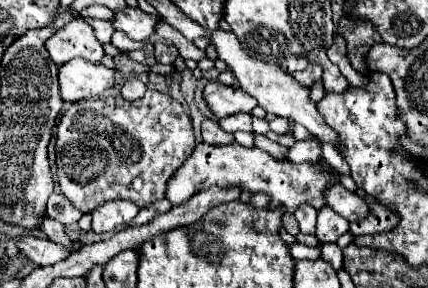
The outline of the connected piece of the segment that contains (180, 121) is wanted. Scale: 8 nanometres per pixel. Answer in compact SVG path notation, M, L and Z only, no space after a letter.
M147 91L143 99L125 101L121 95L107 99L87 99L71 105L57 127L57 177L61 193L81 211L91 213L105 201L127 199L137 207L147 207L165 197L165 183L185 163L195 149L191 119L183 105L167 93Z

